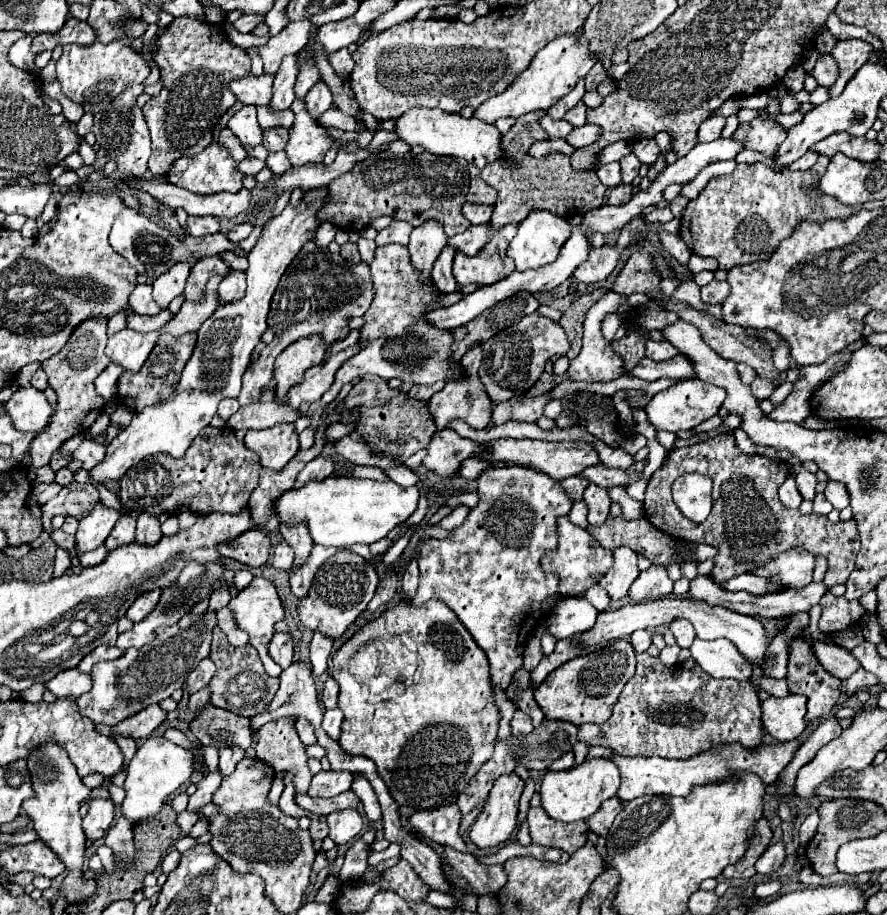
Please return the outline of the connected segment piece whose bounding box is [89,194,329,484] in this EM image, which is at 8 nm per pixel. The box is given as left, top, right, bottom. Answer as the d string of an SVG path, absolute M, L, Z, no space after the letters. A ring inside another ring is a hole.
M329 194L323 200L315 200L307 204L305 198L299 200L297 206L287 204L279 216L273 216L265 226L263 234L257 240L255 248L247 254L249 270L247 270L247 294L239 302L223 304L217 312L203 322L199 328L199 340L193 356L189 358L179 386L173 396L163 400L161 404L153 404L141 412L133 414L131 424L111 440L107 446L105 460L89 472L95 484L103 484L107 480L121 480L121 476L141 458L151 454L171 454L173 458L181 458L191 446L193 438L209 426L211 418L217 412L217 404L225 398L237 398L241 392L241 378L249 366L249 358L253 348L259 344L261 334L267 330L267 314L273 292L285 274L285 268L293 262L297 252L311 240L315 240L315 232L323 220L319 220L317 212L329 200Z

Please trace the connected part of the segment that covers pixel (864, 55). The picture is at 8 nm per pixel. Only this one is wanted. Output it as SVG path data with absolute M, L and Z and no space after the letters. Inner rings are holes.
M839 40L831 50L831 58L837 62L839 76L829 86L829 96L837 98L849 78L854 76L858 69L864 65L871 56L871 44L865 40Z

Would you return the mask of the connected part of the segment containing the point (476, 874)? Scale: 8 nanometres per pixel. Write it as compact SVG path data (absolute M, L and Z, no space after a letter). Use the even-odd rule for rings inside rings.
M445 846L445 854L447 854L447 862L451 864L451 868L461 878L465 878L477 894L497 896L499 890L507 884L507 874L503 870L503 866L481 864L471 854L457 852L449 846Z

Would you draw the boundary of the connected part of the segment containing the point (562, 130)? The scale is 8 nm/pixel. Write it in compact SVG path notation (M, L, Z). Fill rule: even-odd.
M543 116L543 118L539 120L539 124L541 124L541 128L543 128L551 138L565 138L565 136L573 130L573 126L571 126L569 122L565 122L565 120L553 120L551 116Z

